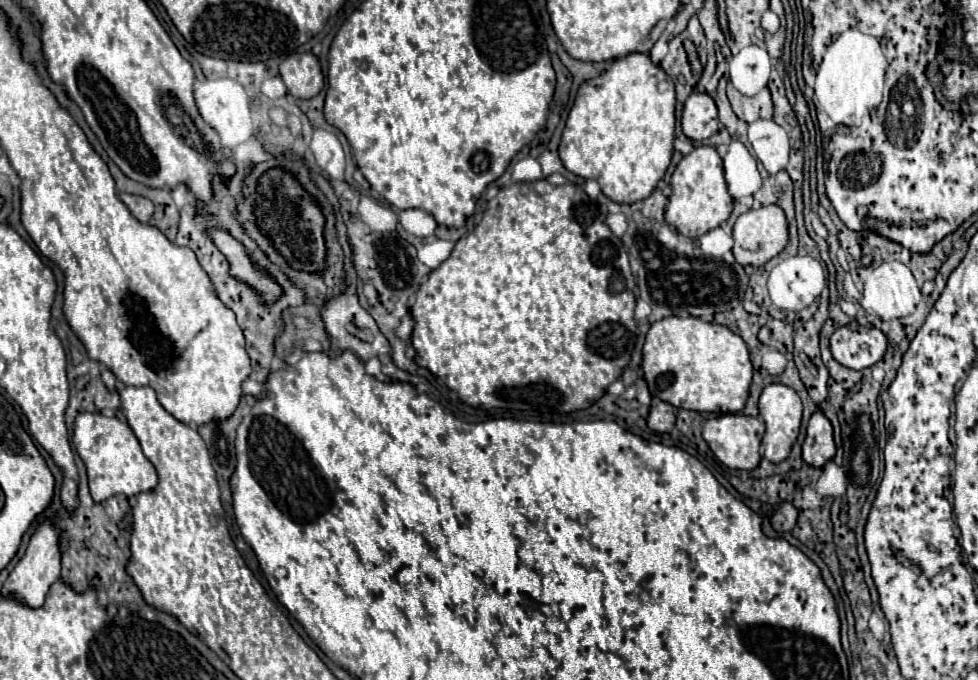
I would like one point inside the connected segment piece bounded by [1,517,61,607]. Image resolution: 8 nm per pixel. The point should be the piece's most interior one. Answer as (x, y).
(31, 578)

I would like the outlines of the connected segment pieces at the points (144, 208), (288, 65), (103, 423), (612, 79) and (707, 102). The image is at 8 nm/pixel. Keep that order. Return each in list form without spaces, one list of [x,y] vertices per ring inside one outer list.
[[[121,193],[119,195],[121,201],[127,205],[127,209],[131,211],[131,215],[141,221],[141,223],[149,223],[151,215],[153,215],[153,203],[145,197],[137,197],[137,195],[129,195],[129,193]]]
[[[293,53],[279,65],[279,75],[287,91],[297,99],[311,99],[319,95],[325,85],[323,69],[313,53]]]
[[[81,413],[75,419],[73,445],[83,459],[89,475],[89,489],[95,501],[105,501],[111,495],[137,495],[157,487],[157,471],[153,463],[143,455],[141,445],[131,427],[117,417],[105,417],[101,413]]]
[[[631,53],[623,59],[617,59],[611,69],[579,87],[559,145],[559,157],[563,165],[583,179],[595,179],[601,185],[601,191],[615,203],[635,203],[649,197],[671,165],[676,102],[673,79],[659,65],[653,65],[647,55]]]
[[[707,93],[689,95],[681,115],[681,127],[683,133],[693,141],[703,141],[709,139],[713,133],[717,133],[719,117],[713,97]]]

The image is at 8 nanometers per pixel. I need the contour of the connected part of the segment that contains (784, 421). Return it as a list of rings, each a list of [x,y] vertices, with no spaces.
[[[771,383],[761,393],[759,415],[767,427],[763,435],[763,457],[771,463],[785,461],[801,427],[799,395],[787,385]]]

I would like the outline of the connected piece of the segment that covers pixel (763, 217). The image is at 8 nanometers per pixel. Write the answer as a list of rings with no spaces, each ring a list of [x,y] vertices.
[[[763,205],[759,209],[749,209],[747,213],[743,213],[733,227],[733,255],[735,259],[745,267],[761,267],[765,265],[769,259],[773,259],[775,255],[779,255],[783,251],[783,247],[787,245],[789,233],[787,233],[787,219],[785,213],[779,205]]]

